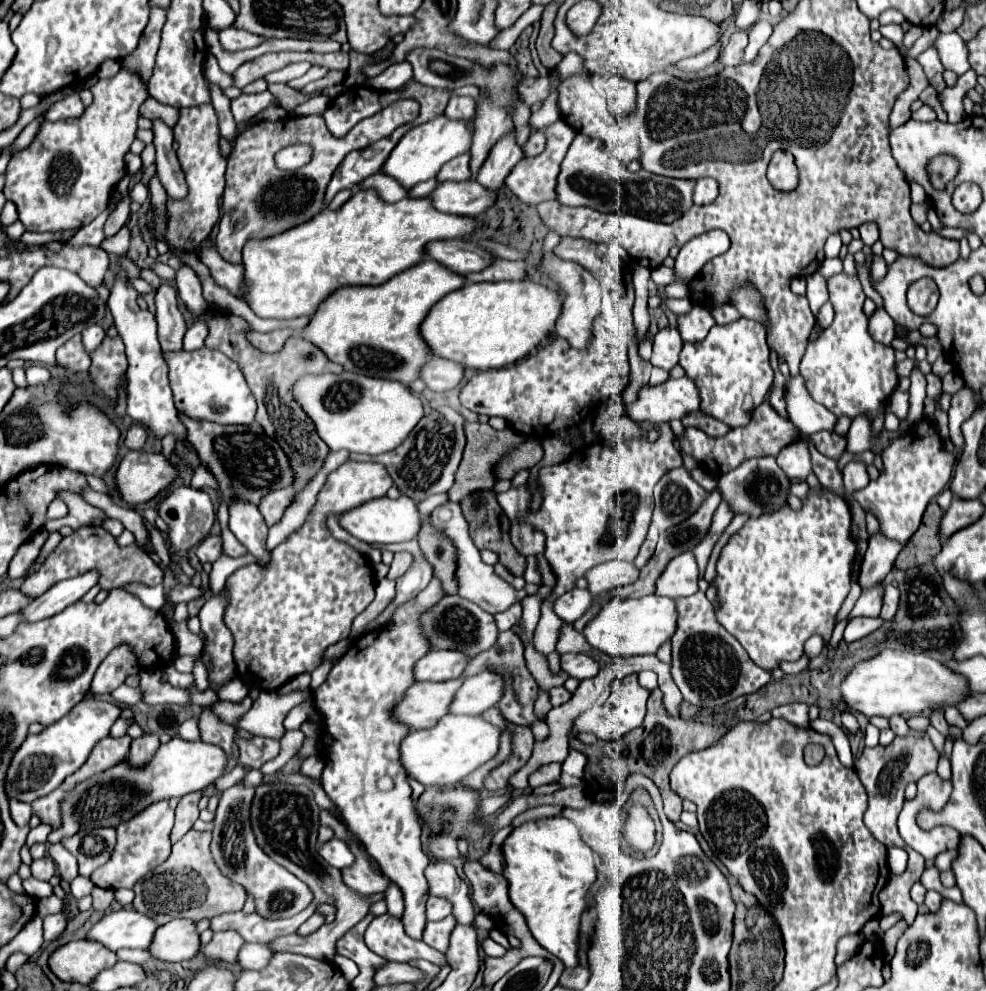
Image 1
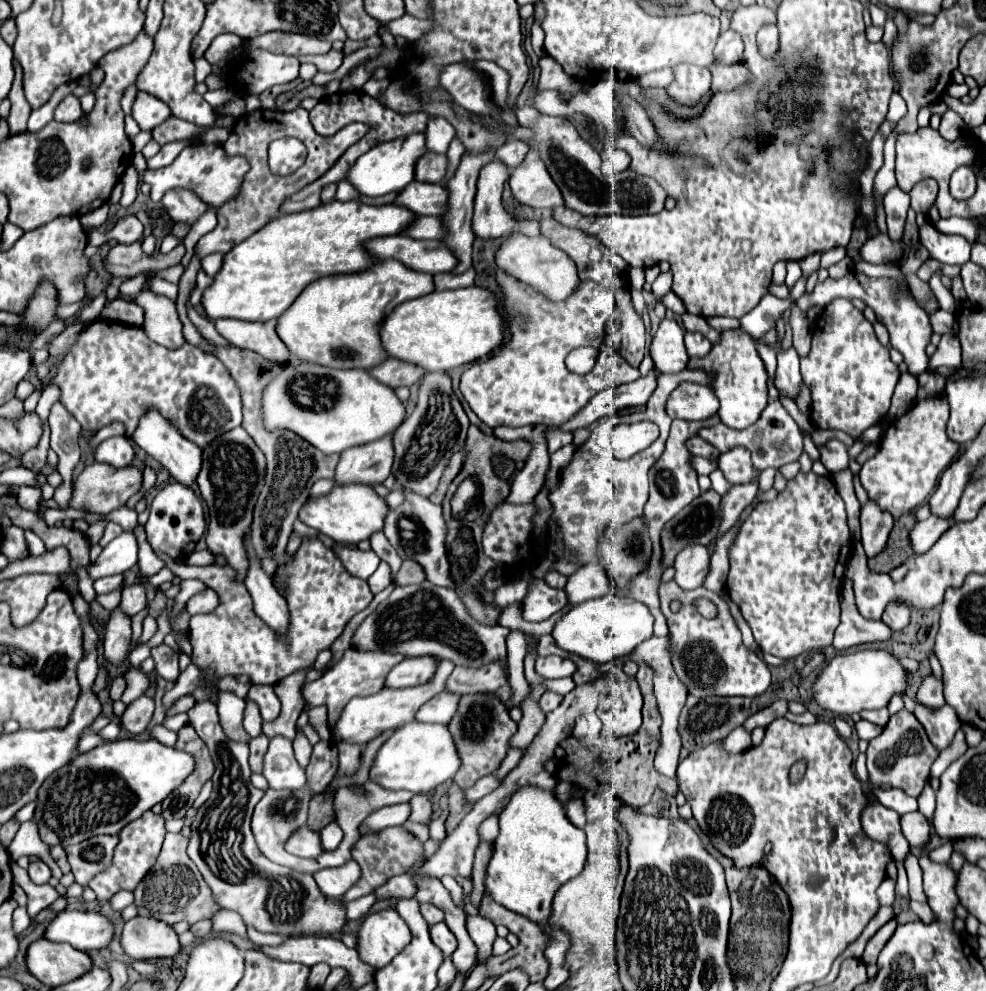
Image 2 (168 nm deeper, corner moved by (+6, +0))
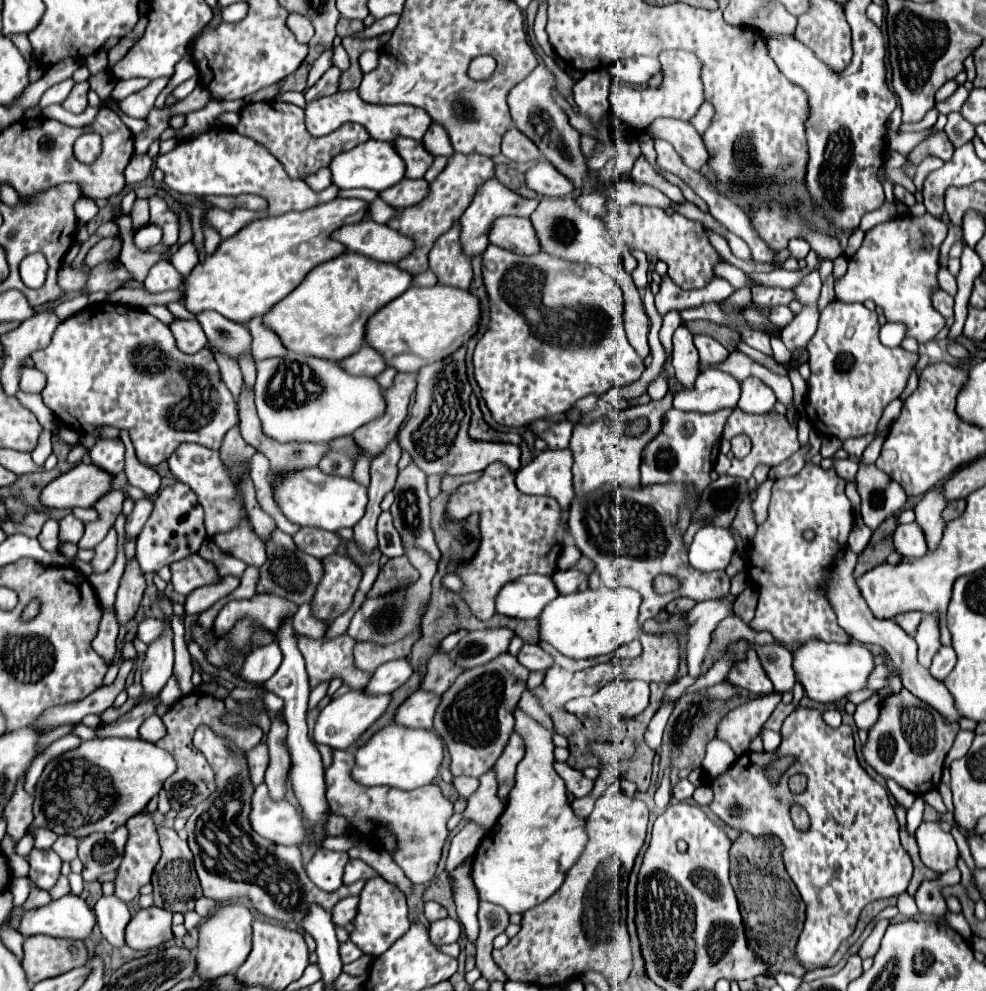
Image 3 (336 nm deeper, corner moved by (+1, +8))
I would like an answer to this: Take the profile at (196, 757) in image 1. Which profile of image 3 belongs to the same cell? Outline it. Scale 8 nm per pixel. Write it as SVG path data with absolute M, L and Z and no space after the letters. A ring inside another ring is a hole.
M105 738L105 740L87 740L81 742L75 750L69 750L45 766L37 786L35 786L35 828L49 828L57 834L71 834L75 838L85 838L93 832L113 832L123 826L131 816L137 816L145 810L147 802L159 794L163 782L175 772L177 764L169 752L163 748L145 742L145 740L125 740L125 738Z

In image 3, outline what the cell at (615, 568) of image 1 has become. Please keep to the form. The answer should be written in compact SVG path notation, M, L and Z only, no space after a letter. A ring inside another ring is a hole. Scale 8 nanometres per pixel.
M557 570L551 578L553 578L553 584L557 584L559 594L573 594L587 588L587 576L579 570L567 570L567 572Z

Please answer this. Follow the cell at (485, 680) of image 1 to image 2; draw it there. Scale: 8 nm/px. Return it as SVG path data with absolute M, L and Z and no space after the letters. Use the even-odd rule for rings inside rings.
M440 692L432 700L428 700L416 714L418 722L434 722L434 724L448 724L456 714L456 704L460 704L462 694Z

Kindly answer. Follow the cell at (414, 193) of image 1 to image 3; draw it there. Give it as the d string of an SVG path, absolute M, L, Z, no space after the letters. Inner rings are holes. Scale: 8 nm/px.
M349 189L349 190L339 190L338 197L357 198L365 200L366 202L371 202L375 200L375 198L378 198L379 194L369 189Z

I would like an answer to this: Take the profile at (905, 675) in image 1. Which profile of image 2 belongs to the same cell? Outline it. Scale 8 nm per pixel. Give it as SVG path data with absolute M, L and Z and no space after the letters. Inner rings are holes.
M856 650L852 654L834 656L814 682L816 702L834 714L856 714L862 710L886 708L892 696L904 696L914 682L914 672L904 668L896 656L886 650Z

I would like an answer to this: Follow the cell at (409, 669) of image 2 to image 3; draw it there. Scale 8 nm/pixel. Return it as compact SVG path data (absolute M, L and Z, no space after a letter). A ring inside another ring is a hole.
M407 658L385 662L373 672L373 676L363 692L365 694L391 694L401 684L405 684L411 674L413 674L413 668Z

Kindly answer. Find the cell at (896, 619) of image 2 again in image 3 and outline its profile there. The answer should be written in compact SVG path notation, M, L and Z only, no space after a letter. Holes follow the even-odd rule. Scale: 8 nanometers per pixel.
M905 612L905 614L895 616L895 622L897 622L897 624L899 624L899 626L909 634L909 636L915 636L921 618L923 618L921 612Z

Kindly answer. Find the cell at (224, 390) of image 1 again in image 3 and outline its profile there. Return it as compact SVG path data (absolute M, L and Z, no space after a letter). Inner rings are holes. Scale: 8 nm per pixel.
M99 302L99 304L89 304L87 308L83 308L81 312L77 312L75 316L63 320L59 324L59 328L55 330L51 342L47 348L41 348L37 352L31 354L31 360L35 362L35 368L39 368L41 372L47 374L47 386L43 390L43 402L45 406L57 416L59 422L63 422L65 426L69 426L71 430L79 432L81 436L93 436L93 438L101 438L99 430L103 426L115 426L119 430L127 430L129 432L129 438L135 446L135 454L137 454L137 460L141 464L147 464L147 466L157 466L161 462L165 462L179 444L183 442L189 442L189 444L201 444L201 446L207 446L211 450L219 450L221 442L223 442L223 436L227 434L229 428L233 428L237 424L237 408L235 408L235 402L233 402L233 396L231 392L227 390L227 386L223 384L221 380L221 374L219 374L219 366L211 354L209 348L203 348L201 352L197 354L185 354L177 348L175 340L173 340L173 334L169 332L169 326L163 324L161 320L157 320L155 316L151 316L149 312L145 312L143 308L131 308L131 306L125 306L125 304L111 304L111 302ZM145 368L165 368L163 372L147 372Z

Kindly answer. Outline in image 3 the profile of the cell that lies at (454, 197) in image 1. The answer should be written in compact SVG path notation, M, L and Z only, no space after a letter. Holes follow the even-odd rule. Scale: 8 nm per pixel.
M405 178L401 180L401 184L395 184L393 188L379 192L379 198L393 208L407 208L413 204L419 204L427 194L429 194L429 184L423 178L419 180Z

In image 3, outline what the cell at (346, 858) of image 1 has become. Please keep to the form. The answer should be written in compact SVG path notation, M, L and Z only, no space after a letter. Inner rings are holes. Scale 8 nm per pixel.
M261 784L251 796L251 828L273 844L299 844L307 838L301 814L287 800L273 800Z

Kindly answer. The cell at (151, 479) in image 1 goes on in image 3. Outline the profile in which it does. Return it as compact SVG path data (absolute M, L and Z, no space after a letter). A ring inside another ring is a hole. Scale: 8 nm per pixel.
M77 464L69 472L49 482L39 500L51 510L91 508L105 492L111 490L111 476L93 464Z

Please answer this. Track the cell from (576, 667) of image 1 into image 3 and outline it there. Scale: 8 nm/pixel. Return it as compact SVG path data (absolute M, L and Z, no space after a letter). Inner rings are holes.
M527 642L517 654L517 662L523 664L527 670L543 670L553 666L553 658L539 644L527 644Z

